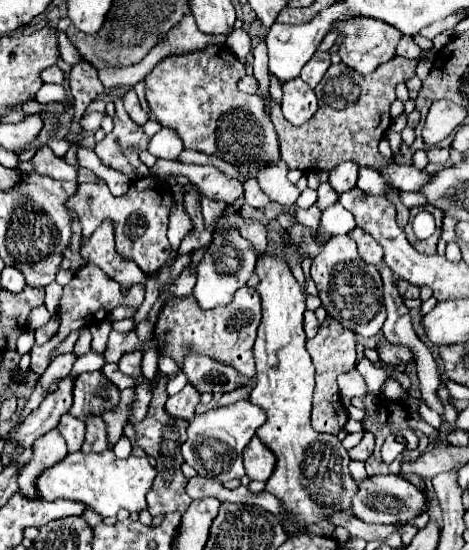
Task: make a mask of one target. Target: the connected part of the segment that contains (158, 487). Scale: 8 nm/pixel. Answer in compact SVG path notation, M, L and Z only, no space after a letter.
M156 386L154 388L154 398L150 402L148 416L140 424L136 424L136 426L126 424L126 428L124 428L124 434L130 438L132 446L142 448L148 456L156 458L156 470L158 470L158 474L154 478L154 488L146 496L148 512L152 516L162 516L162 514L168 514L168 512L180 512L180 514L184 514L186 508L192 502L192 498L184 490L186 488L186 476L180 470L180 466L184 462L182 454L180 454L180 446L186 440L188 422L186 420L174 420L172 416L166 416L166 412L164 412L166 398L168 398L166 396L166 386Z

